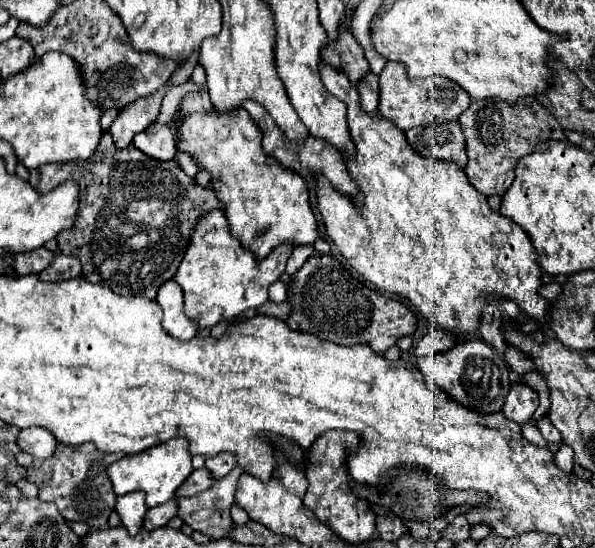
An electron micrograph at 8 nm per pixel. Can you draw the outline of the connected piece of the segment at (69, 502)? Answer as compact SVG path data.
M82 443L76 447L58 445L54 455L40 461L34 459L30 467L26 467L26 479L38 487L38 499L50 501L58 507L58 511L70 521L82 521L92 529L104 529L108 525L108 517L116 505L116 493L108 479L106 469L110 463L124 455L112 453L106 455L96 449L92 443Z

